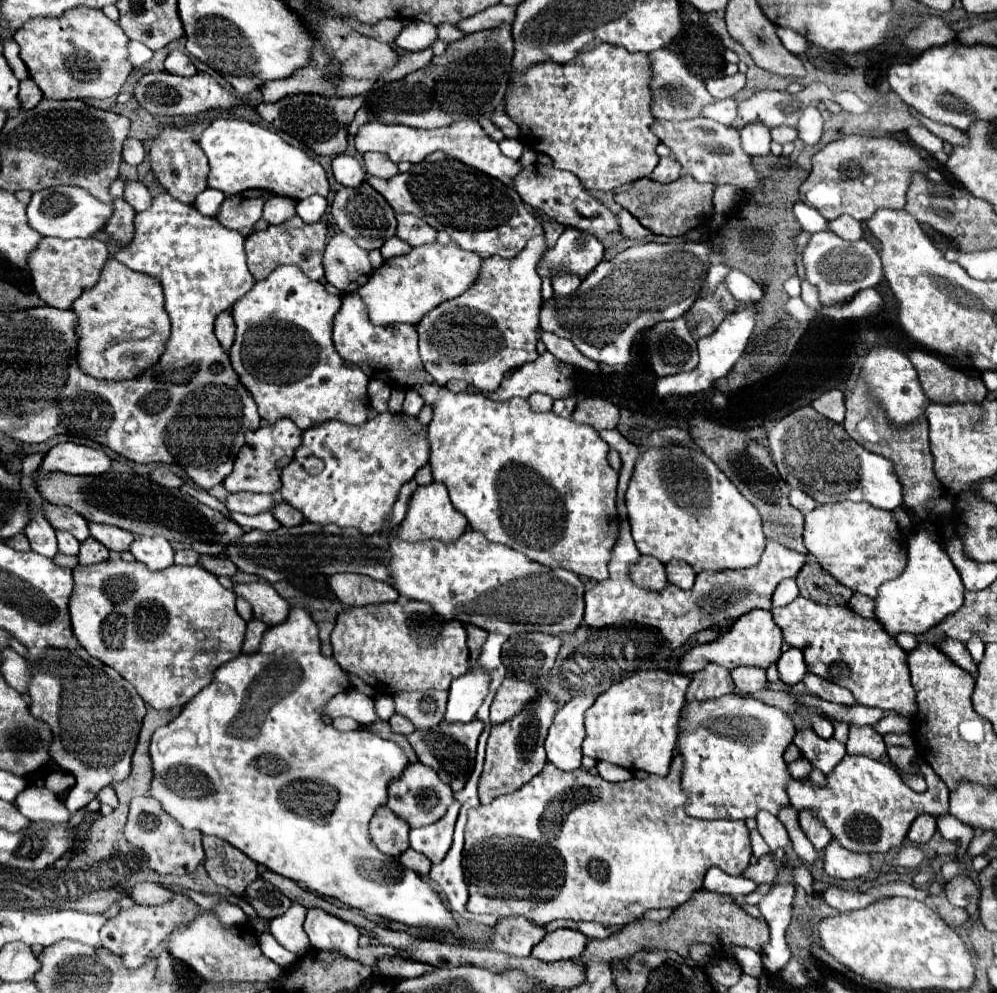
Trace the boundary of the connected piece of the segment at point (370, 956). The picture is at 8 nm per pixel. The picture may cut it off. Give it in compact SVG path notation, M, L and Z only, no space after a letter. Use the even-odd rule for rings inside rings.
M308 909L306 921L304 921L304 931L310 937L310 943L314 949L340 951L346 957L356 959L366 967L372 966L375 973L378 972L376 964L383 956L408 959L408 955L404 955L404 951L394 951L394 947L390 946L358 947L360 929L322 909Z

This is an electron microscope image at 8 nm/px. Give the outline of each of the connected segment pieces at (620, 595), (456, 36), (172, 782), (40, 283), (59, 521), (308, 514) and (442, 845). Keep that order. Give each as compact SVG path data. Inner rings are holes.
M620 523L618 543L610 561L610 577L606 581L596 583L586 591L586 615L584 621L590 627L610 627L621 625L624 621L639 623L642 627L654 627L662 633L664 645L668 649L680 649L684 643L702 629L718 629L734 623L740 615L760 607L772 609L772 593L782 579L796 577L802 569L802 563L808 559L806 555L784 547L778 541L768 541L762 553L762 561L752 569L738 571L720 571L720 573L698 573L692 589L684 591L676 585L668 585L658 593L650 593L632 583L628 569L640 557L634 539L630 535L630 527Z
M442 23L440 27L438 27L438 39L442 39L444 43L454 43L454 41L460 41L460 39L464 39L466 37L466 33L464 31L460 31L456 25L452 25L452 23Z
M290 605L290 615L286 617L286 621L280 623L280 625L268 627L264 631L262 643L260 643L256 653L240 655L240 657L232 659L230 663L222 665L214 673L214 681L208 687L204 687L200 693L196 693L192 697L192 701L182 707L182 713L172 723L168 723L164 727L158 727L154 731L152 741L150 741L150 759L152 759L152 771L154 771L150 793L152 793L152 797L156 797L162 803L164 811L168 811L172 817L176 817L178 823L184 825L186 829L198 829L198 831L202 831L202 835L214 835L214 837L220 837L220 839L228 841L230 845L234 845L236 849L246 853L252 861L256 861L260 865L266 865L270 871L280 873L288 879L294 879L296 883L306 885L312 893L340 899L342 903L346 903L350 907L356 907L356 909L362 909L364 913L380 915L380 917L404 923L404 925L430 927L430 929L436 929L436 931L458 933L456 921L452 919L452 913L444 907L438 893L434 893L432 887L426 881L422 881L414 871L404 869L400 861L380 853L370 839L368 823L370 823L374 811L380 805L386 803L388 783L402 775L402 771L408 763L408 757L404 755L404 751L394 741L382 739L376 731L370 733L368 727L358 727L350 733L342 733L342 731L334 729L332 725L328 725L328 721L322 717L324 703L328 703L328 699L346 691L348 687L350 687L348 673L344 673L342 667L334 659L324 657L320 653L318 625L312 621L310 611L306 607L300 607L300 605Z
M42 237L40 245L28 255L28 267L32 273L36 293L46 305L56 309L70 309L72 301L78 299L84 289L94 287L106 261L108 261L106 243L94 237L68 241L62 241L58 237Z
M46 505L44 507L44 515L50 521L50 525L54 529L62 529L72 533L80 543L86 541L90 537L88 531L88 521L84 517L80 517L76 511L68 509L68 507L58 507L58 505Z
M382 413L370 419L362 427L350 427L340 421L320 423L302 433L302 445L296 449L294 461L282 471L282 489L280 497L286 499L292 507L302 511L302 515L312 523L336 523L340 527L358 527L364 535L382 531L388 513L398 499L398 491L408 483L414 473L424 467L430 459L430 447L426 441L426 427L406 413ZM300 457L318 457L324 461L324 469L318 475L308 475L300 465Z
M454 801L440 821L428 827L410 829L410 847L426 855L432 863L440 863L440 859L444 859L444 855L452 845L452 831L458 817L458 809L460 809L460 803Z

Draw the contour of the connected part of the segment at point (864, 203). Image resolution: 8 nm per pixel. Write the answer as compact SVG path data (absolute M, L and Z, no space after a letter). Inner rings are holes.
M842 137L828 143L812 157L812 171L800 187L800 201L815 208L826 219L836 219L842 213L848 213L856 221L866 221L880 207L904 209L912 171L926 173L926 169L928 167L914 147L892 137Z

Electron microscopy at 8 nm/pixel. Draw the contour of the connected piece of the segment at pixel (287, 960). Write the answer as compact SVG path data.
M268 931L260 935L260 947L262 947L262 951L264 951L274 963L278 963L282 969L292 967L292 963L296 961L296 955L290 953L288 949L284 949Z

